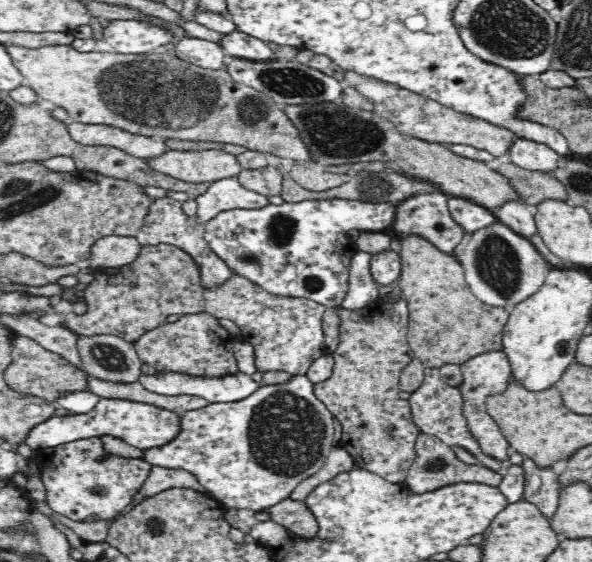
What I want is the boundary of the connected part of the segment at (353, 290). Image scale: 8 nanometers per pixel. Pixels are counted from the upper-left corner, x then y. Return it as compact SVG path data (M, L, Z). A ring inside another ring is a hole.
M358 249L349 266L348 290L341 305L347 310L368 307L372 300L377 300L378 284L370 273L371 254Z

